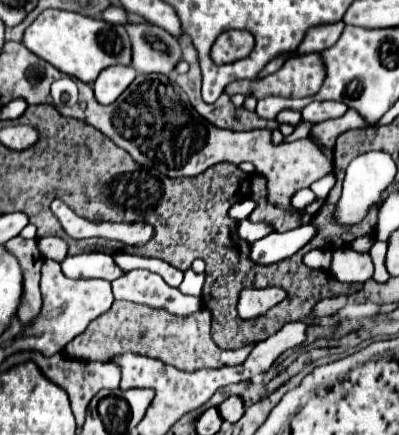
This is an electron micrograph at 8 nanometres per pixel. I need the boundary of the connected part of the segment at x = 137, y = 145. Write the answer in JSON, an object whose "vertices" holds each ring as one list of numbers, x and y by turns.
{"vertices":[[137,75,129,89,113,105,107,107,97,103,91,85,77,81,77,87,77,105,59,111,67,117,87,121,91,127,99,129,105,137,109,137,115,145,125,149,133,157,133,161,143,167,157,169,167,177,193,177,221,161,229,161,235,165,251,161,255,163,257,173,267,177,269,201,295,211,289,203,291,195,299,189,309,187,333,169,325,153,309,139,274,145,271,141,271,129,237,133,211,125,191,107,185,91,171,77,165,75]]}

